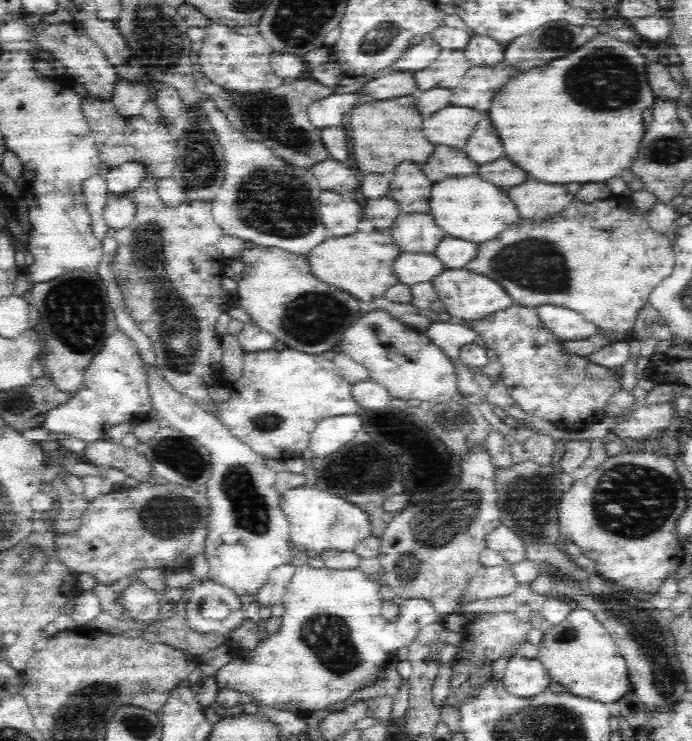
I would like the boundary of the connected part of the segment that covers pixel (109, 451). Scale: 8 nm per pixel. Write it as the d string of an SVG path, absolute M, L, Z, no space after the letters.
M104 434L87 443L81 456L99 468L118 468L138 481L149 478L150 463L136 447L127 448L120 441L112 441Z

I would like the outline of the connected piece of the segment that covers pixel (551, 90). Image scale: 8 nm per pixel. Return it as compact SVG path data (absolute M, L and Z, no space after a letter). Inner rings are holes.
M598 35L594 37L586 46L578 48L576 52L568 54L566 58L559 58L552 60L552 64L544 66L544 68L532 68L516 78L512 78L492 100L492 106L488 110L488 118L490 118L490 124L494 126L500 142L502 142L502 148L504 148L504 154L506 158L510 158L510 162L514 162L518 168L526 170L534 180L540 180L540 182L548 182L548 184L570 184L570 182L580 182L580 184L586 184L586 182L604 182L612 176L616 176L618 172L622 172L624 168L628 168L636 156L636 148L642 140L642 134L645 133L642 128L642 112L646 108L652 106L653 92L648 86L648 79L646 79L646 72L643 65L645 64L645 58L639 53L637 48L632 46L631 42L618 42L614 38L610 38L610 35Z

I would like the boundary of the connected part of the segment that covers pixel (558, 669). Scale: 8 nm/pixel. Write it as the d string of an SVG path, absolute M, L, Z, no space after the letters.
M576 607L564 622L543 634L538 646L538 659L550 680L562 684L572 695L608 704L620 700L630 688L627 661L624 662L614 637L608 634L606 624L591 609Z

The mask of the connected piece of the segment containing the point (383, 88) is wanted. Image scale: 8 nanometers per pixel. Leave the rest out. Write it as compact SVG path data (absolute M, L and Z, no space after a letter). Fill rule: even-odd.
M394 72L394 74L380 76L380 78L364 84L364 88L360 92L372 96L374 100L388 100L388 98L410 94L414 90L412 84L412 73Z

